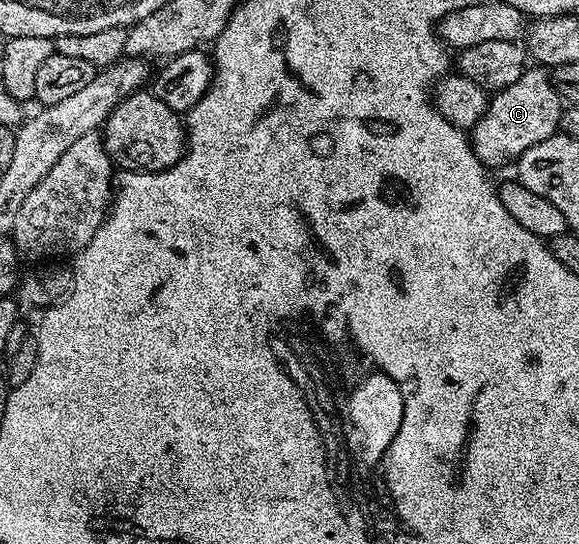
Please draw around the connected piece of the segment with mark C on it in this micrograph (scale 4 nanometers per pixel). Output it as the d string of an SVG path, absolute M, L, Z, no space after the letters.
M540 66L525 67L518 82L489 99L482 118L470 129L472 149L485 166L500 164L503 160L515 162L530 146L538 146L538 142L546 142L546 138L557 135L561 111L560 93L549 73Z

